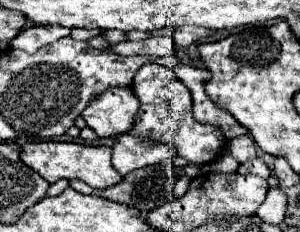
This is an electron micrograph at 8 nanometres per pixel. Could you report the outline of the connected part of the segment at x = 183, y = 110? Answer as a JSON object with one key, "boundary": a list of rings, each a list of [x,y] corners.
{"boundary":[[[144,64],[134,76],[132,90],[140,100],[140,110],[136,114],[134,126],[130,128],[132,136],[170,144],[176,148],[178,156],[186,158],[190,164],[196,166],[210,164],[224,154],[224,146],[226,146],[224,134],[212,126],[202,126],[194,120],[190,90],[184,86],[182,80],[178,80],[172,68],[160,64]]]}

